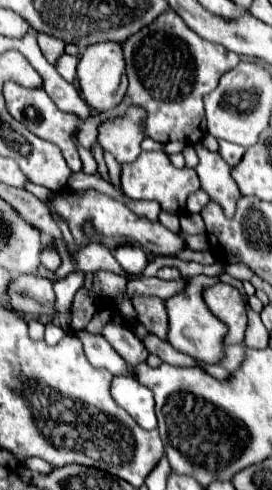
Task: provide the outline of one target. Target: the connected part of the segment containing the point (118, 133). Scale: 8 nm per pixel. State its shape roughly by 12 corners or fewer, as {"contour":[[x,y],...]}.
{"contour":[[132,105],[102,121],[98,143],[118,163],[134,163],[146,139],[146,113]]}

